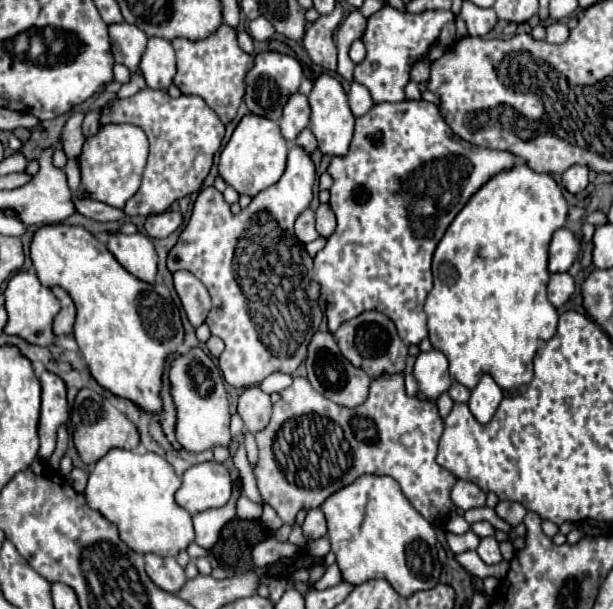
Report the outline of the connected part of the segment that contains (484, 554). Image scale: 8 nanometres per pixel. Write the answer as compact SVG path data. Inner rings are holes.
M484 537L478 545L478 555L486 565L496 565L502 561L502 553L498 549L498 541L494 537Z

